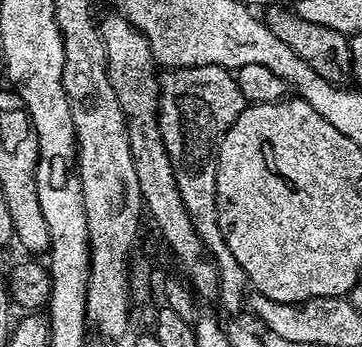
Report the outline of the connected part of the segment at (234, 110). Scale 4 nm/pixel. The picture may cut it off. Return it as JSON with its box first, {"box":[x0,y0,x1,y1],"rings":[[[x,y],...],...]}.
{"box":[158,65,248,315],"rings":[[[205,65],[204,67],[184,67],[183,69],[166,69],[158,78],[158,126],[168,151],[168,159],[172,161],[172,171],[176,177],[176,187],[180,191],[180,199],[184,199],[184,207],[196,227],[196,235],[202,240],[203,250],[212,258],[212,264],[218,270],[218,296],[220,303],[230,312],[238,315],[248,301],[248,282],[244,267],[236,263],[236,255],[228,243],[224,243],[224,235],[220,231],[218,212],[216,211],[216,167],[218,166],[218,142],[236,123],[236,119],[247,107],[248,102],[236,83],[234,73],[219,65]]]}

